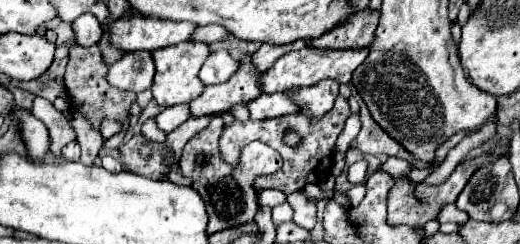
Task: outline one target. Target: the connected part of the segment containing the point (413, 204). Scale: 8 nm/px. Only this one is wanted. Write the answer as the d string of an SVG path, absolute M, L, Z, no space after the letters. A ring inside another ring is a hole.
M484 155L474 157L474 159L468 157L468 159L464 159L462 163L456 165L456 169L452 171L452 175L450 175L444 183L440 183L440 185L428 185L428 183L424 183L424 181L422 181L422 183L416 183L416 181L412 181L412 179L408 177L410 171L414 169L408 161L398 159L398 157L390 157L386 163L382 163L382 165L378 167L380 171L392 175L392 179L394 179L394 185L392 185L392 189L388 191L388 221L390 221L392 225L424 227L426 221L434 219L444 205L456 201L456 197L458 197L460 191L464 189L466 181L470 179L470 175L472 175L482 163L486 163L486 161L488 161L488 159L484 159Z

